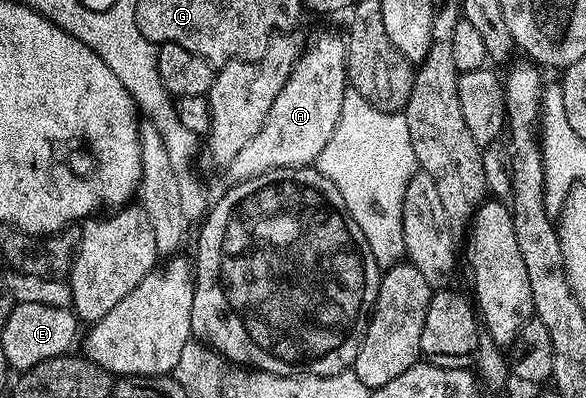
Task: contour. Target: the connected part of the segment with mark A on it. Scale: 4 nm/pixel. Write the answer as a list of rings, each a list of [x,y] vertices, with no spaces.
[[[320,31],[312,40],[307,40],[300,58],[292,67],[282,93],[274,97],[262,129],[234,153],[234,159],[226,164],[229,184],[241,183],[244,179],[258,177],[274,169],[287,167],[311,167],[326,149],[326,141],[338,125],[342,113],[342,97],[348,82],[348,45],[343,34]]]

